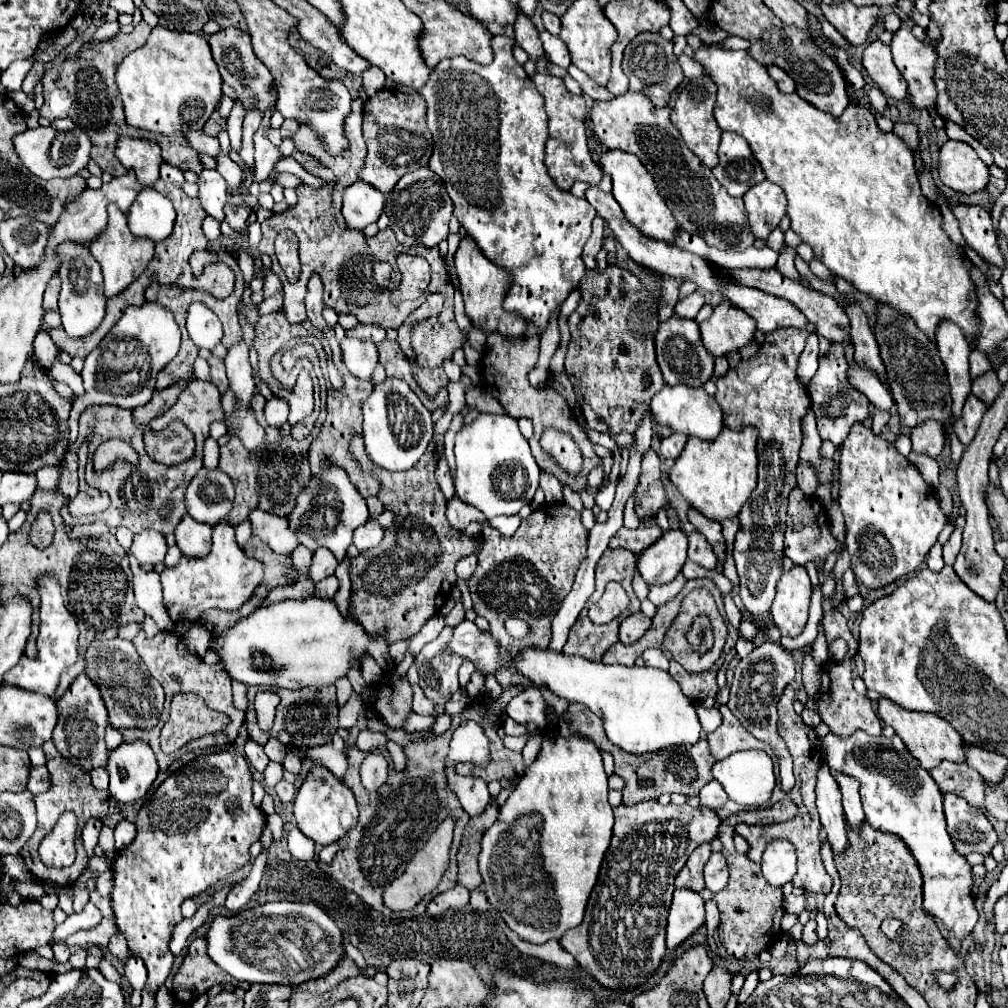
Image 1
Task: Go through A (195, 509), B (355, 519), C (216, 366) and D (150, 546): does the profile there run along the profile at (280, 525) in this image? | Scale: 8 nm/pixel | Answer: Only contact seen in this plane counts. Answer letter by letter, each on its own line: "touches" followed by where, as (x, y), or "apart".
A: apart
B: touches (290, 526)
C: apart
D: apart

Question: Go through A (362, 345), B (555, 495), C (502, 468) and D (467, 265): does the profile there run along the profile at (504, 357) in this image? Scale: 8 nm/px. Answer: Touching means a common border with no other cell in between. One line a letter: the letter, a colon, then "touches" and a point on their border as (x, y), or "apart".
A: apart
B: touches (552, 474)
C: touches (533, 455)
D: touches (507, 337)

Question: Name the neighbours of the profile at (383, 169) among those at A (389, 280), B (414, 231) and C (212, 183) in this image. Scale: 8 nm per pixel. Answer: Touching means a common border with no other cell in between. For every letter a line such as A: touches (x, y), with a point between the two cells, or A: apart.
A: touches (363, 140)
B: touches (402, 176)
C: apart

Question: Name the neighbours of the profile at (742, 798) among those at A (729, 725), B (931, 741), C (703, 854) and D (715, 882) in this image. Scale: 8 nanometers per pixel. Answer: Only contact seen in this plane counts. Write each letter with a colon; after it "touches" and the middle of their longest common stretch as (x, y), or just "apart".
A: touches (756, 749)
B: apart
C: apart
D: apart

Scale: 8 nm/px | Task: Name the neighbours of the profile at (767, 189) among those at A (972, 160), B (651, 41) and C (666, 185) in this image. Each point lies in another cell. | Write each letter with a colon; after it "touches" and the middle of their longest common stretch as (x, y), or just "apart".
A: apart
B: apart
C: touches (747, 218)

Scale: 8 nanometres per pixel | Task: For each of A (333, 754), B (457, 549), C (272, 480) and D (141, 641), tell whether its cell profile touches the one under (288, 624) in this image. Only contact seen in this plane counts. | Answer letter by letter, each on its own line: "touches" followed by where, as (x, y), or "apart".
A: apart
B: touches (365, 629)
C: apart
D: touches (224, 670)

